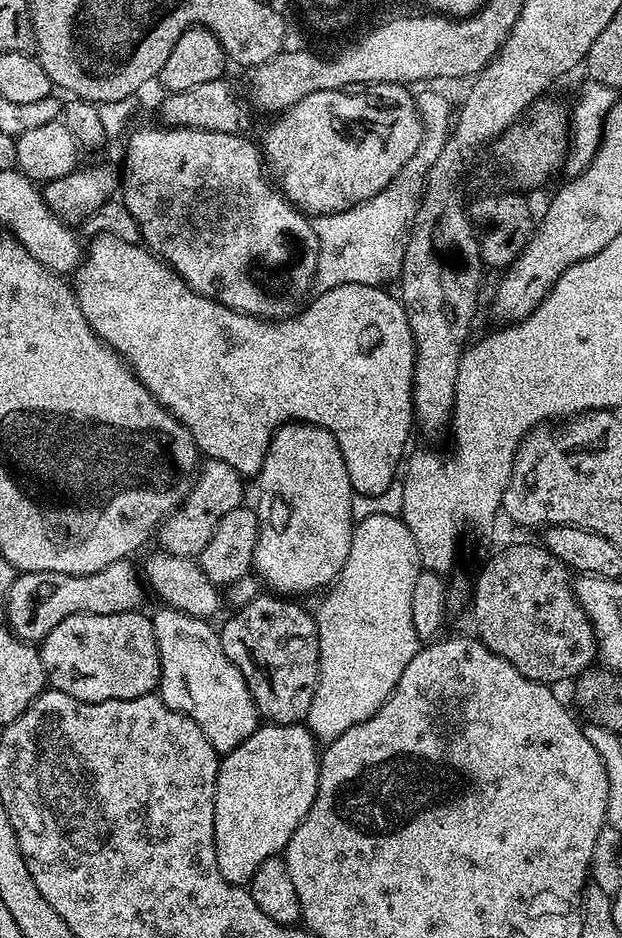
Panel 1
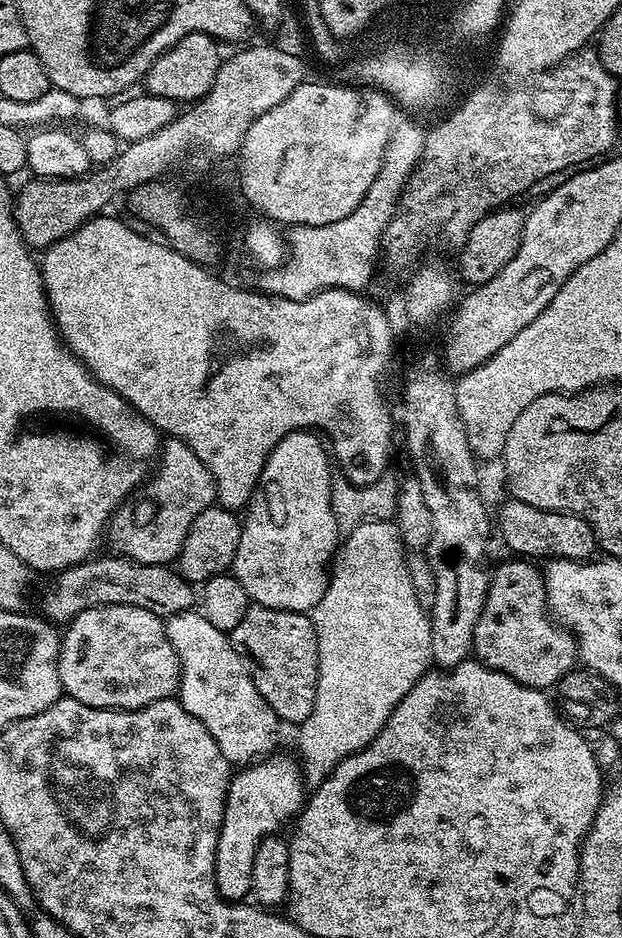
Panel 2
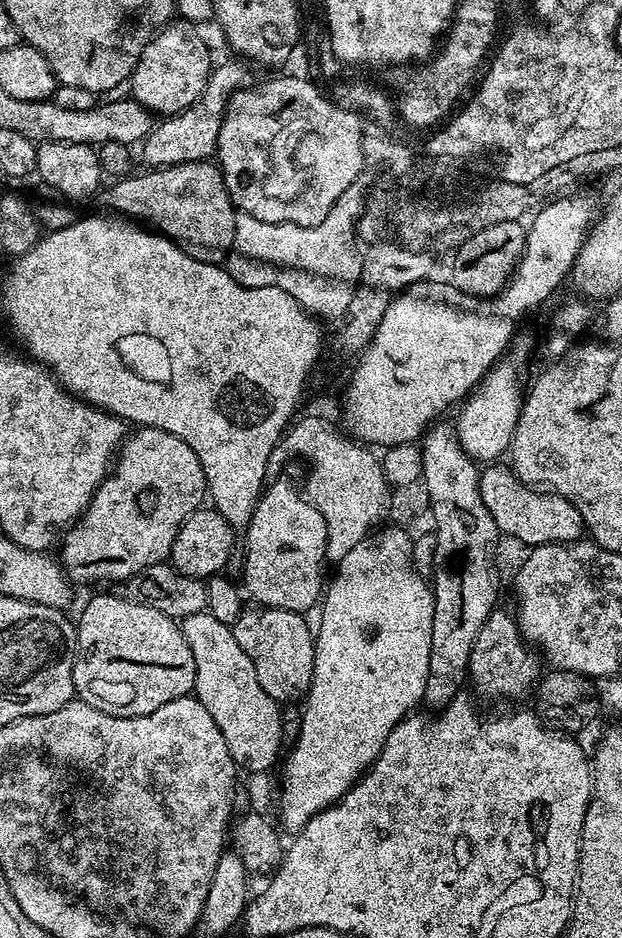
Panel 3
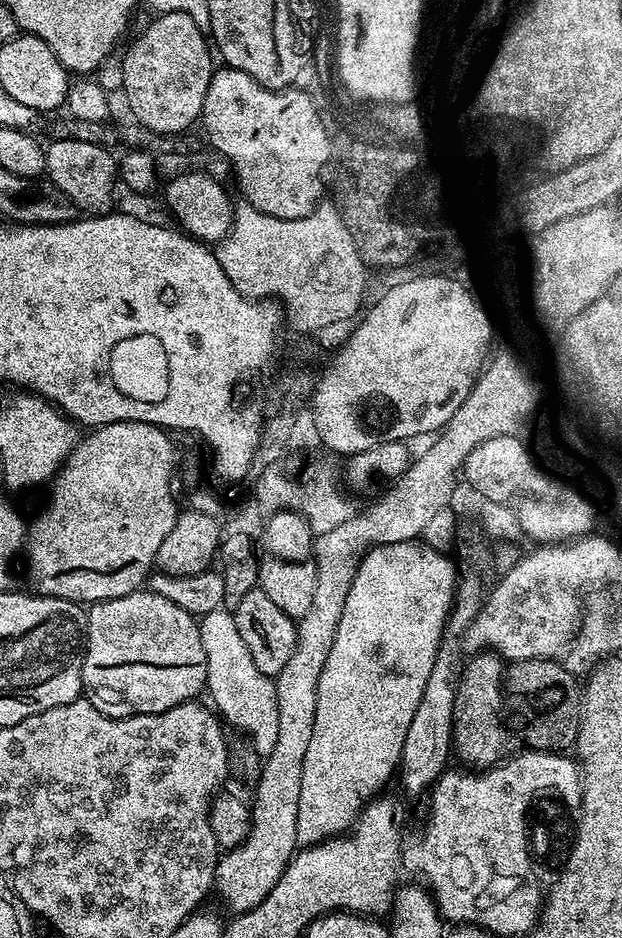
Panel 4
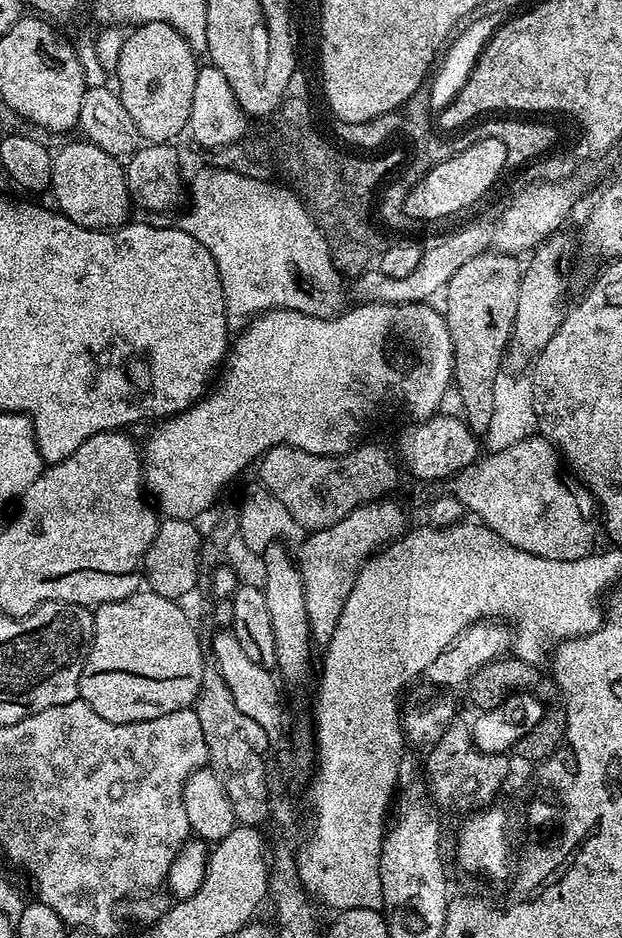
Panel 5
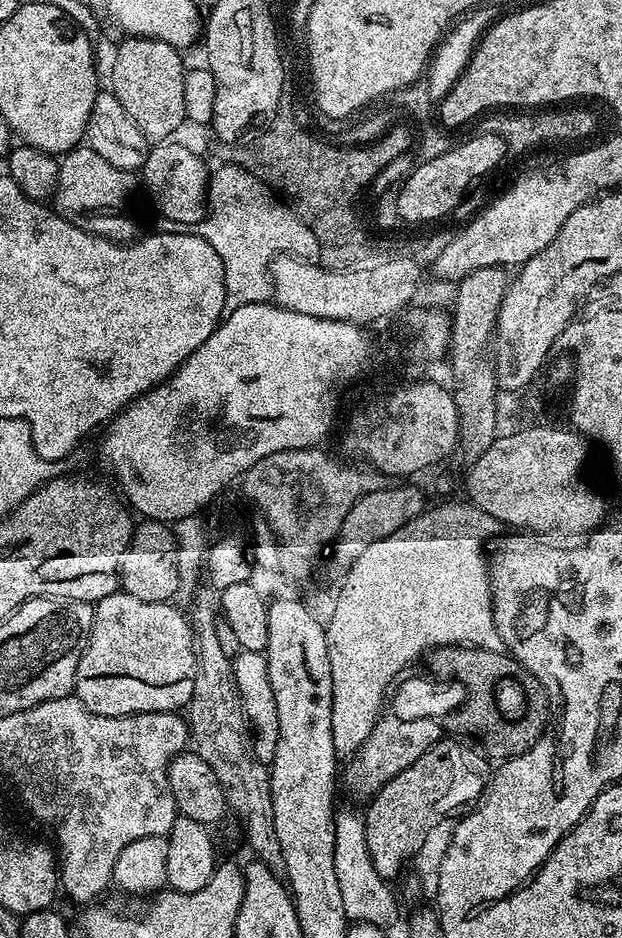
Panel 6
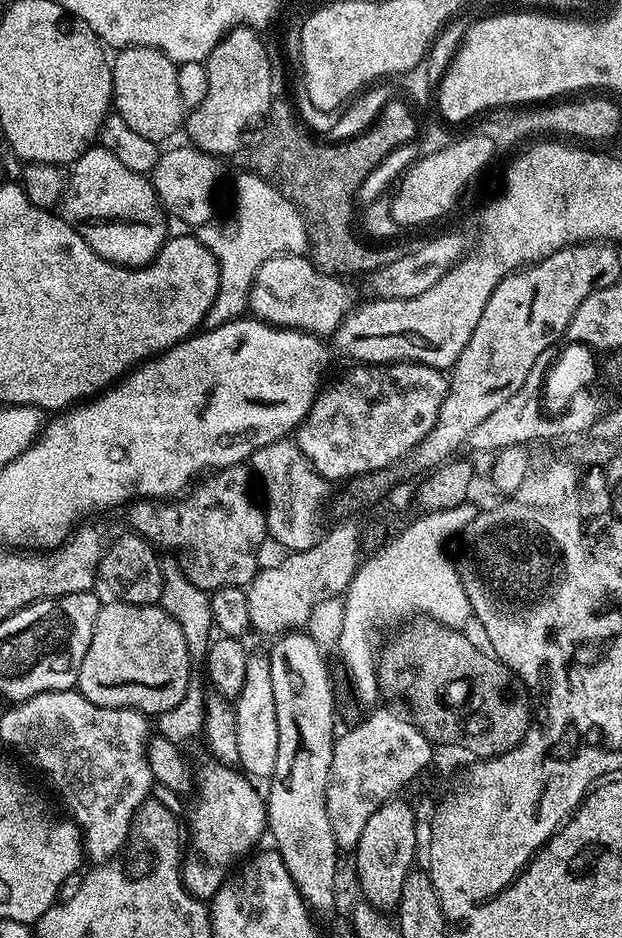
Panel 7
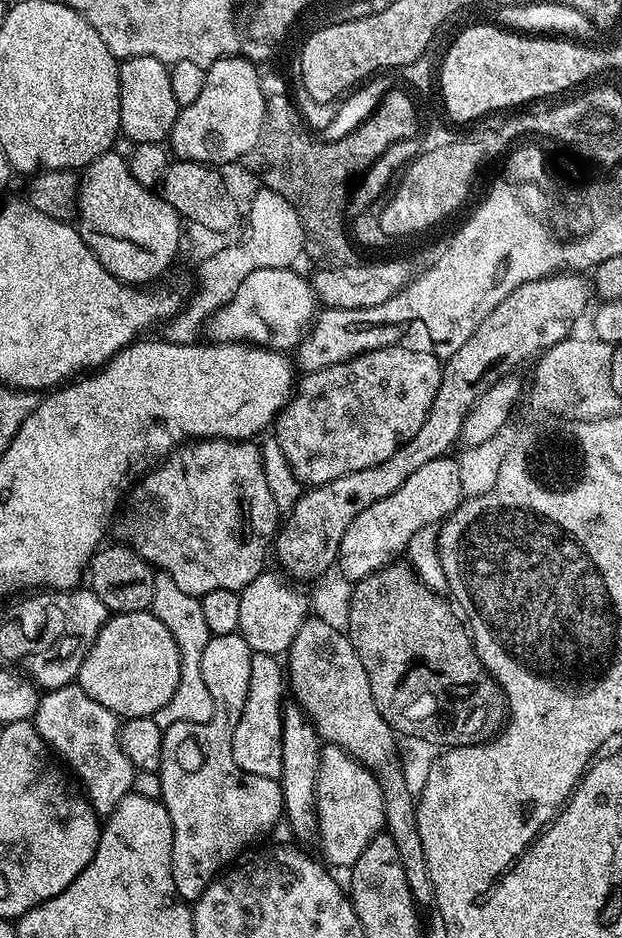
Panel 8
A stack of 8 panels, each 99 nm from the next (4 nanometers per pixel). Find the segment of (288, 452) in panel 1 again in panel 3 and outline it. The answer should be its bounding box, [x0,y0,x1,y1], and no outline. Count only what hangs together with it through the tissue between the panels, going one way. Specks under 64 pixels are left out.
[243,480,328,614]

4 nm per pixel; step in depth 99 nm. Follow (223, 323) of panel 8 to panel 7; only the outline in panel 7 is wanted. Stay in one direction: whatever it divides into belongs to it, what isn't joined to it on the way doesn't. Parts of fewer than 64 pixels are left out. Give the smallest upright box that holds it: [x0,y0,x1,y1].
[248,255,354,338]

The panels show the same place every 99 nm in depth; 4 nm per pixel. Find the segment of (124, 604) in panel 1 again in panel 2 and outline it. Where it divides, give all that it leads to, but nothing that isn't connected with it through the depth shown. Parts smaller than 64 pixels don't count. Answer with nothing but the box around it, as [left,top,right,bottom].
[43,554,197,626]

